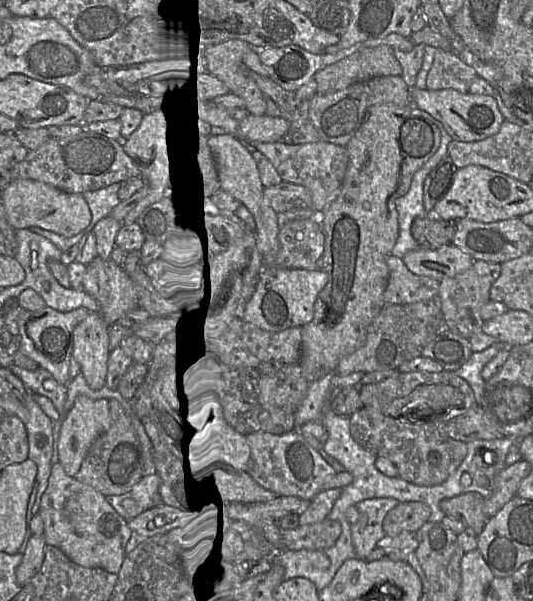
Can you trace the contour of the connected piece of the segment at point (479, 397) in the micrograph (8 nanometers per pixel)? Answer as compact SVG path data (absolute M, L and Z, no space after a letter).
M502 342L493 344L481 352L473 352L469 359L454 373L466 380L471 386L476 404L482 407L485 380L482 378L483 367L492 360L501 348L508 347Z

